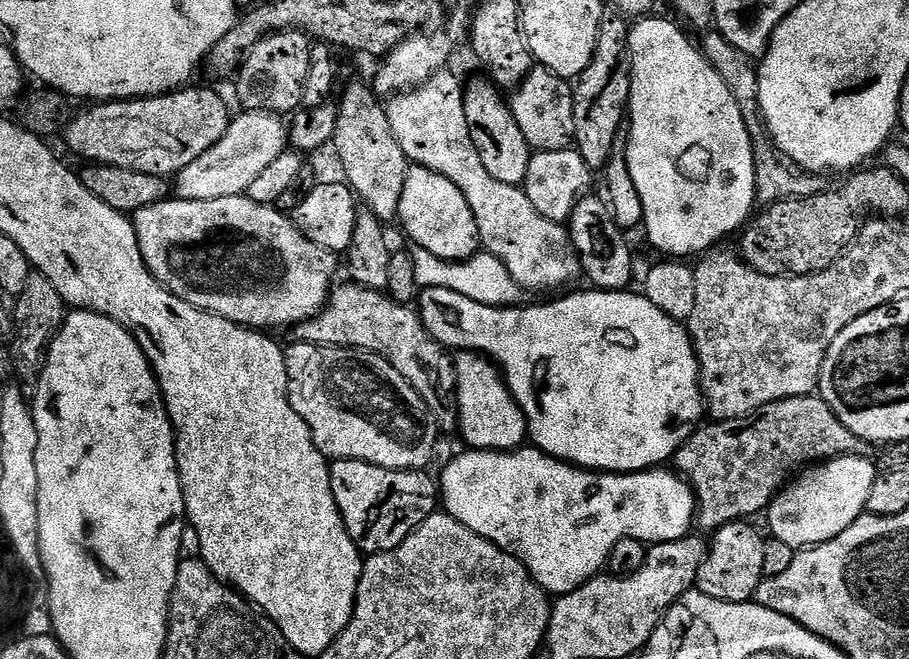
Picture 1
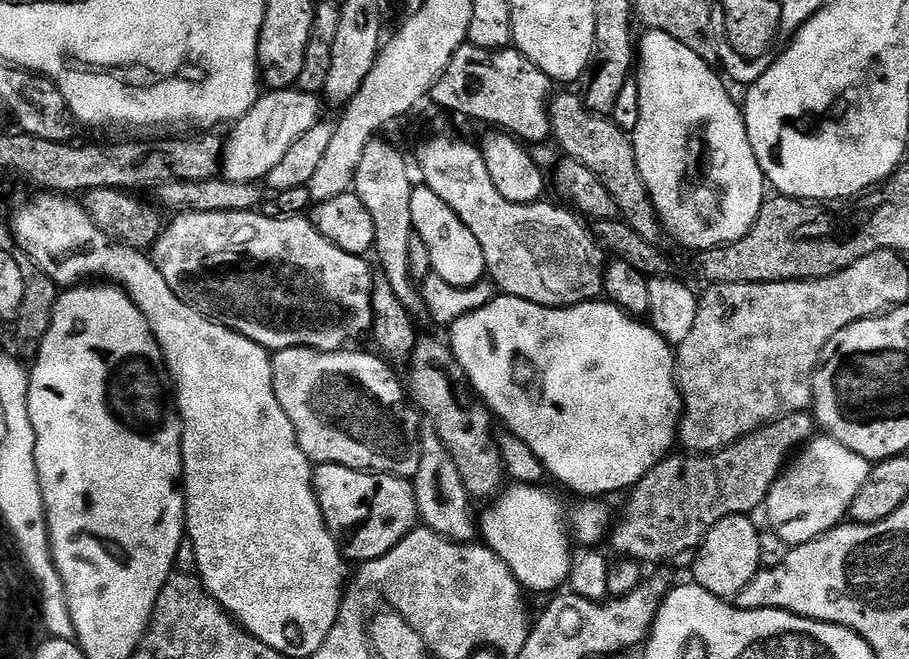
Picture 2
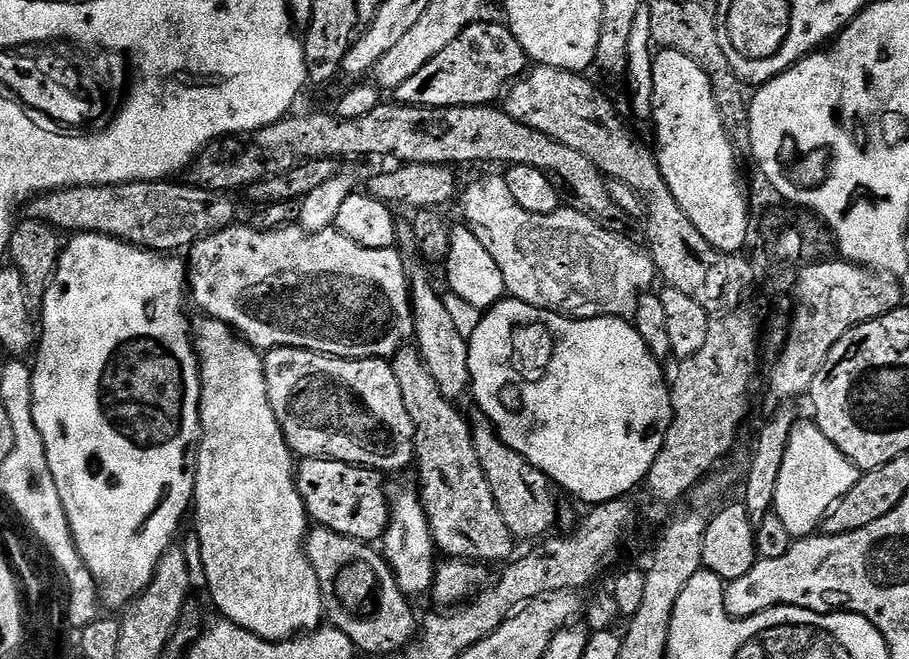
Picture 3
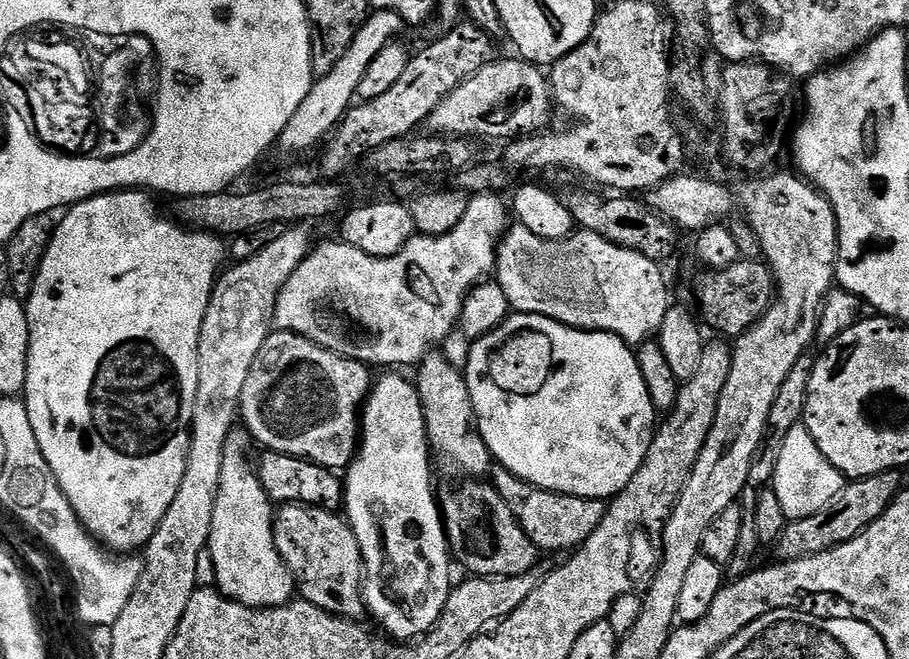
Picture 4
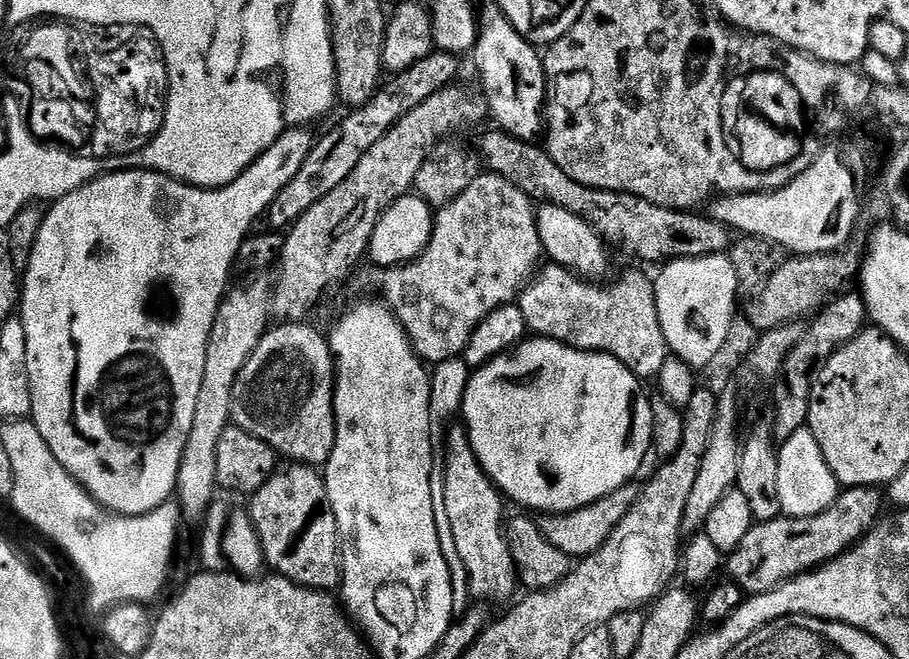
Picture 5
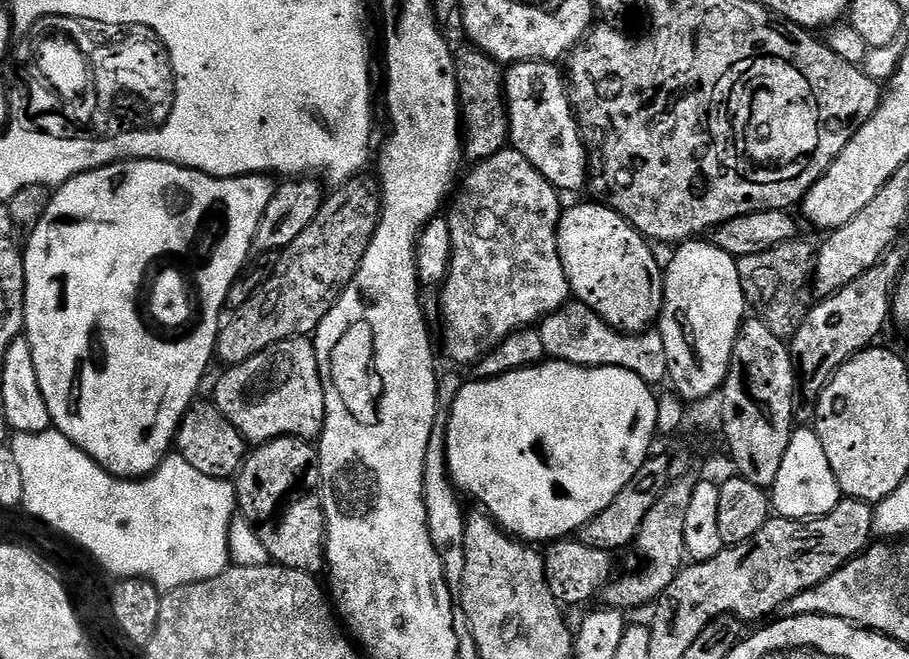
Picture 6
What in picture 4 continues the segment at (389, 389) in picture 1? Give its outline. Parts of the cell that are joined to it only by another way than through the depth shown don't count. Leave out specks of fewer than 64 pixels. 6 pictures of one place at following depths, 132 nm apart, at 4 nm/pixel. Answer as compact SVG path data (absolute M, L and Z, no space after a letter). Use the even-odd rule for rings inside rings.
M269 331L262 350L258 350L258 358L254 358L254 366L250 366L246 386L242 386L239 419L251 439L261 444L261 449L296 456L323 468L347 469L356 455L362 409L374 383L374 376L368 372L371 372L369 365L320 348L298 334Z

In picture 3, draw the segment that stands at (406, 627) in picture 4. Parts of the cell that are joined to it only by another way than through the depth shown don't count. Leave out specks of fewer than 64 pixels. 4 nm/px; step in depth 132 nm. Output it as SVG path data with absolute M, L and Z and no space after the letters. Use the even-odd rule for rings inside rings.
M415 487L400 488L390 496L390 519L388 531L382 537L382 555L401 592L409 598L415 598L419 592L427 593L432 587L434 575L434 545L432 532L428 529L428 519Z

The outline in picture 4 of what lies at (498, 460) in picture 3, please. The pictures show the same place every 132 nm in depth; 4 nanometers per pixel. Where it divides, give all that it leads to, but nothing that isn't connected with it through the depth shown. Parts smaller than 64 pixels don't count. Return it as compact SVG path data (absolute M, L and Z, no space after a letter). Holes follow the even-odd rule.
M499 466L490 472L490 483L496 493L510 506L514 518L522 526L526 538L534 542L537 549L548 552L576 550L587 542L588 536L600 524L600 519L606 511L605 505L599 500L587 500L577 496L564 496L560 492L551 492L545 488L534 486L530 482L520 480L510 470ZM569 516L568 524L564 518Z

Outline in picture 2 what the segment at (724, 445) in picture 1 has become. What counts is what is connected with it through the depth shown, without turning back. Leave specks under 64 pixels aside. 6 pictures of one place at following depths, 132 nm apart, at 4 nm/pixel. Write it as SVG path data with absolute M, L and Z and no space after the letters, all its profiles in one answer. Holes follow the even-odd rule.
M811 411L795 412L764 425L757 432L751 432L749 436L743 436L735 444L717 452L665 456L627 493L624 513L618 516L610 532L612 548L617 552L615 555L626 560L639 560L641 565L649 566L672 560L675 556L684 556L687 552L688 555L695 553L706 534L710 534L722 518L755 513L755 508L759 509L765 503L768 492L781 477L793 453L804 448L817 432L818 425Z

